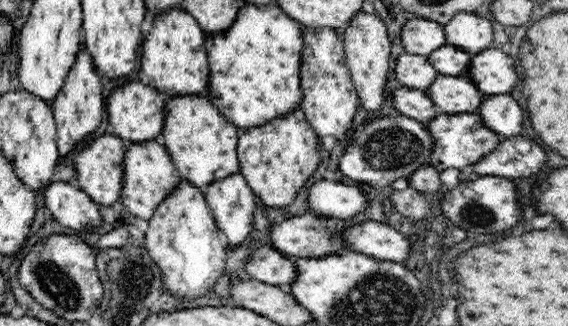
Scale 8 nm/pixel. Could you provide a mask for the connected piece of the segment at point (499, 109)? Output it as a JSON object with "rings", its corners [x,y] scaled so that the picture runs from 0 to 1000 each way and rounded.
{"rings":[[[857,291],[847,313],[843,347],[850,377],[879,417],[912,420],[923,387],[919,325],[901,294]]]}

